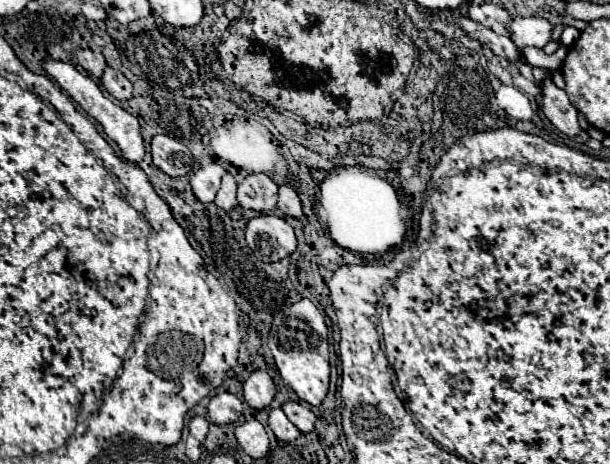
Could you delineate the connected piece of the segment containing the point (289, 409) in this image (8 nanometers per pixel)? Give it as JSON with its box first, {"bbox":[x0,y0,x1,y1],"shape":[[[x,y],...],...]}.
{"bbox":[282,402,316,434],"shape":[[[286,402],[286,404],[282,404],[282,410],[290,418],[290,422],[300,428],[302,434],[308,434],[308,432],[314,430],[316,414],[308,406],[302,406],[298,402]]]}

